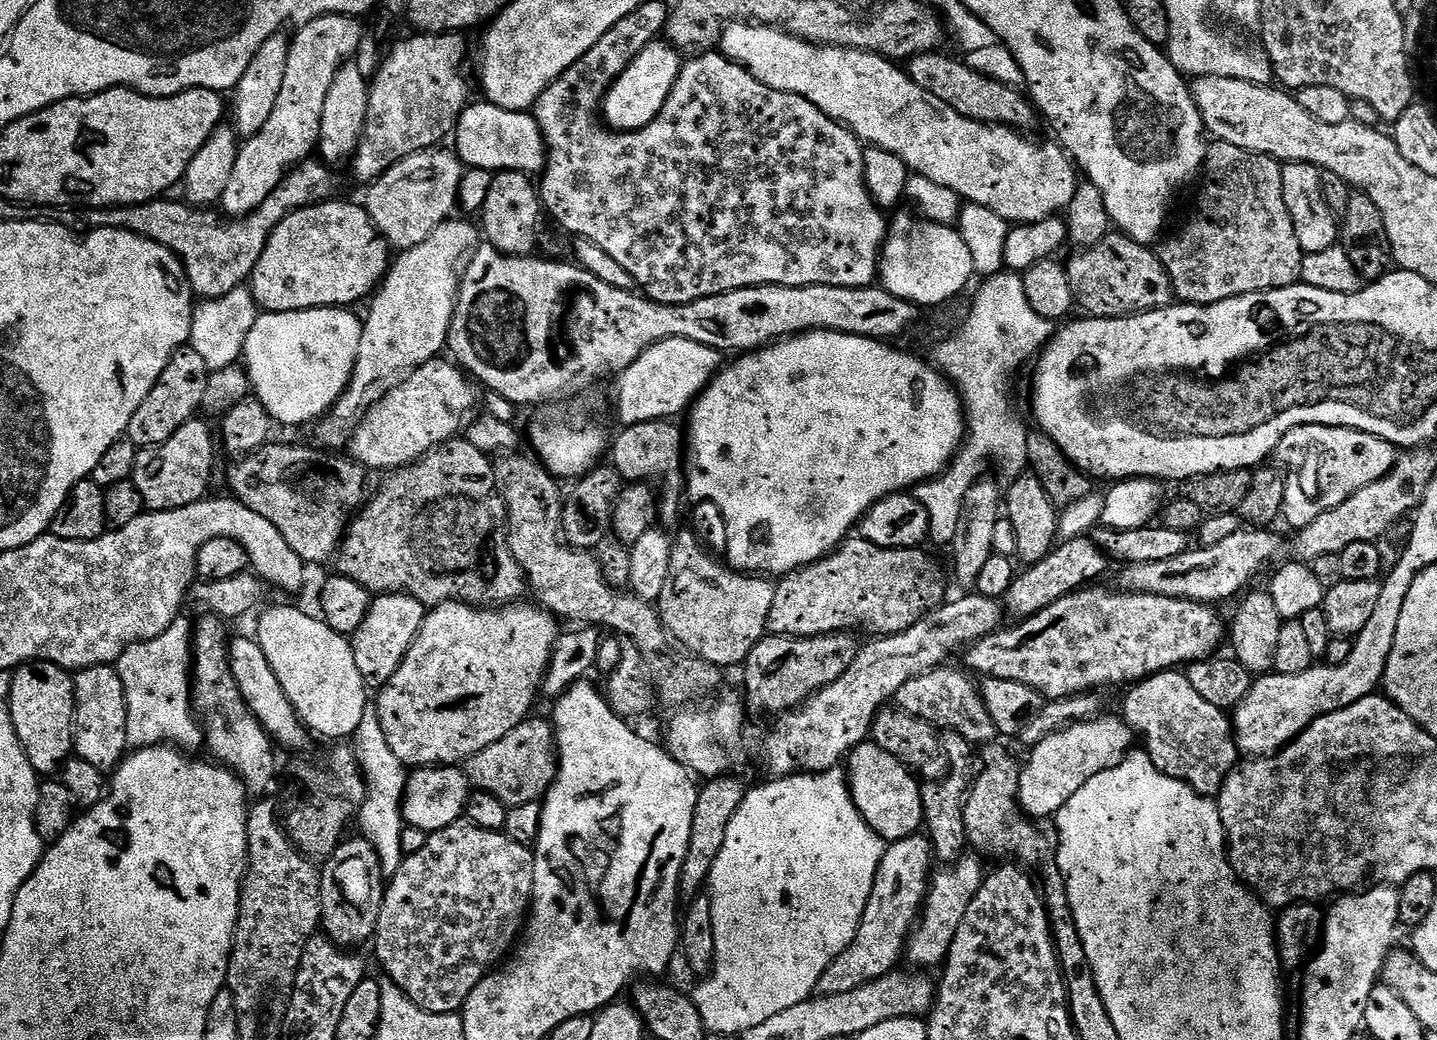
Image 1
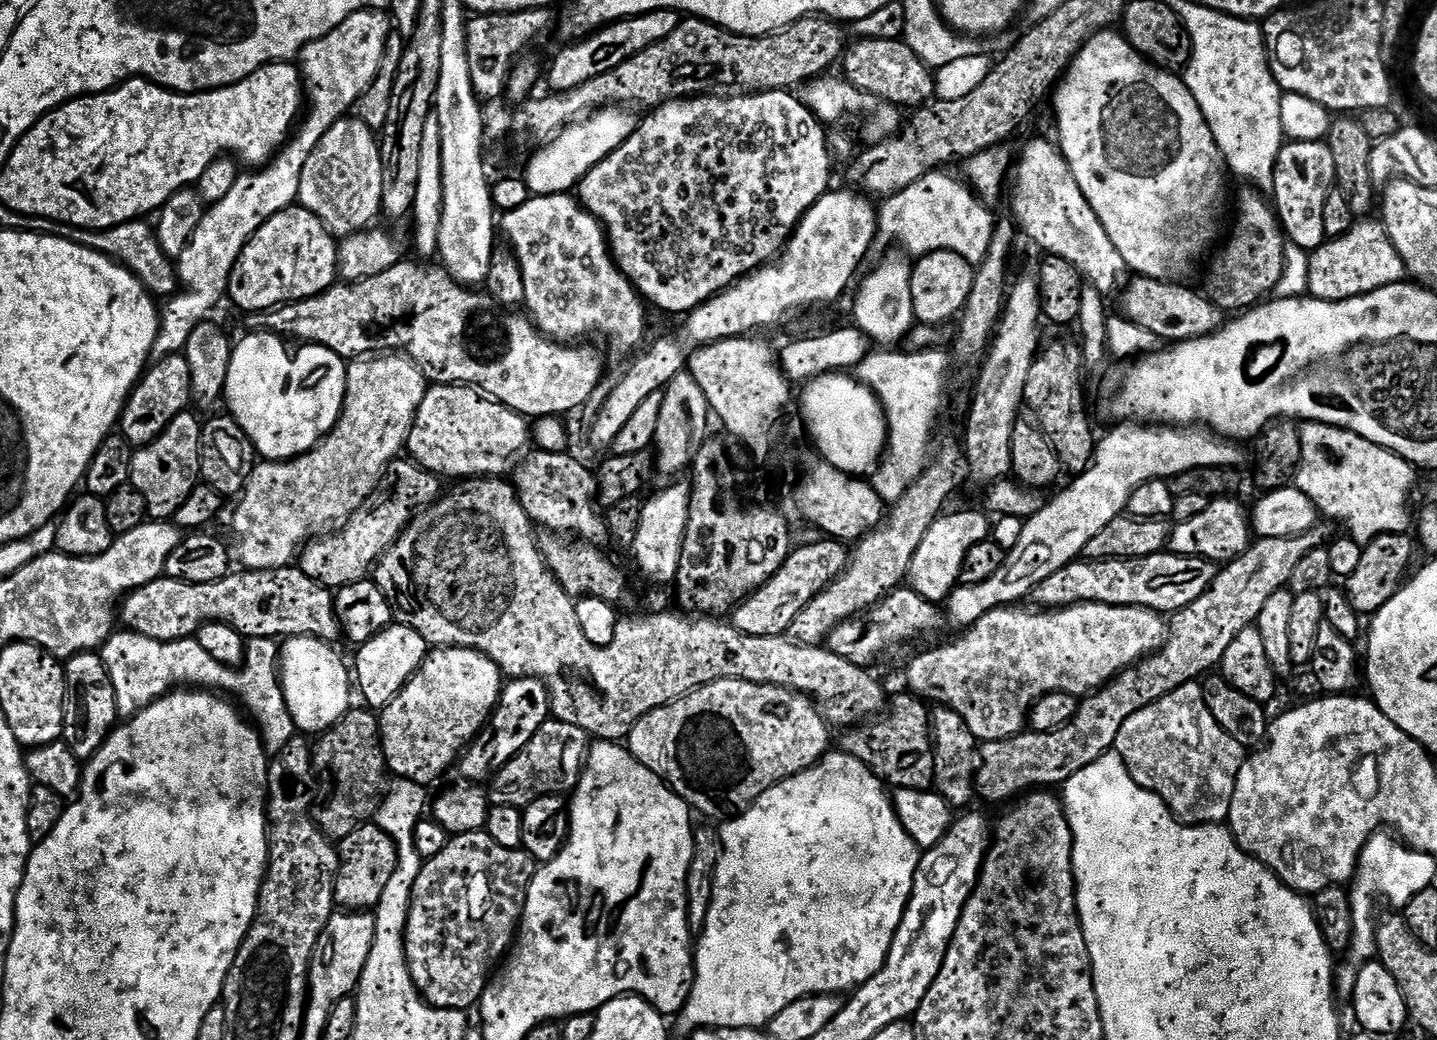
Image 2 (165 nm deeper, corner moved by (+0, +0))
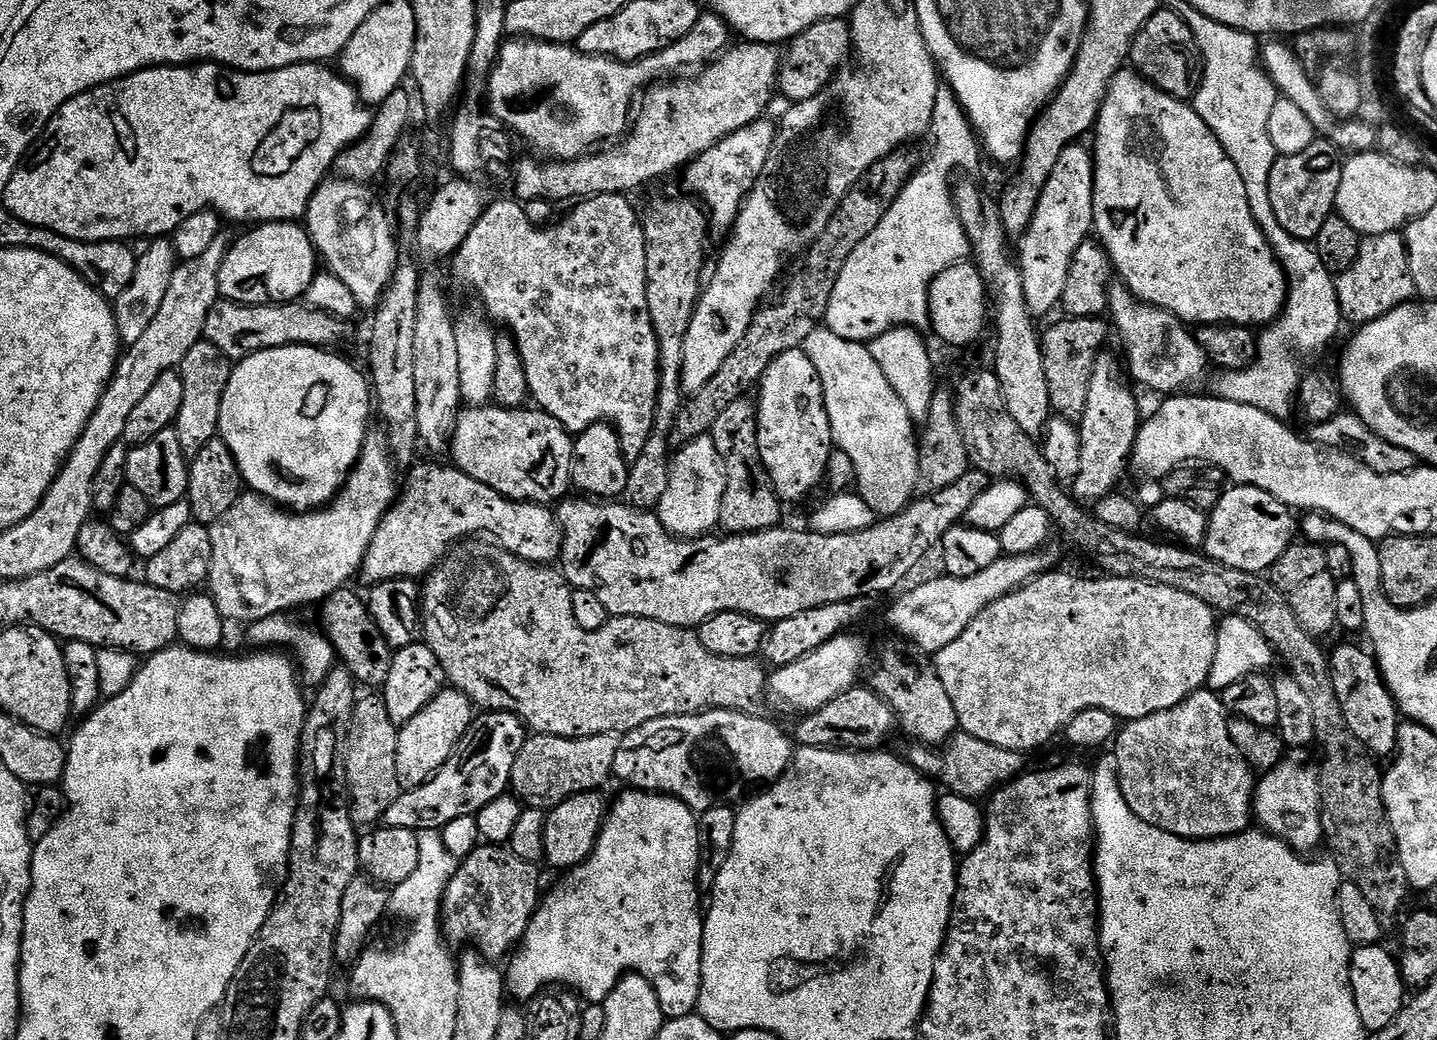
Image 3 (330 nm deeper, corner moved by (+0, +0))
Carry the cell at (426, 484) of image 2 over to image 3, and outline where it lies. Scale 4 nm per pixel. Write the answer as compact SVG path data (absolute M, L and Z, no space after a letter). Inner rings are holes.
M420 464L409 474L405 484L403 481L398 499L384 515L384 521L378 526L370 542L370 550L366 550L364 565L358 573L359 579L365 580L365 585L427 577L448 555L453 545L471 537L468 536L471 532L485 532L488 535L485 537L499 542L507 552L531 564L552 566L559 561L564 535L551 507L540 502L510 500L505 493L494 490L491 484L478 482L474 476L468 476L455 466L447 467L443 468L440 464Z

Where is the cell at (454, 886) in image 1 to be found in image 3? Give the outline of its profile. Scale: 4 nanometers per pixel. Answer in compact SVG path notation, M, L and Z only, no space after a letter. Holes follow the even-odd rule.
M479 846L456 865L454 878L444 891L444 902L440 905L442 932L447 943L468 943L489 961L499 961L499 956L507 957L524 939L528 924L542 899L540 892L540 871L537 865L526 862L512 853L508 846Z

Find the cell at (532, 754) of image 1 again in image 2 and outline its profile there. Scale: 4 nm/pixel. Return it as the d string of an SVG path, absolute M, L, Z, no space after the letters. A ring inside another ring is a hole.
M550 718L526 742L526 746L502 770L498 770L490 781L490 800L492 804L505 804L523 810L543 796L568 794L575 789L584 773L584 765L588 759L590 737L586 730L578 726L570 726L570 722L562 722Z

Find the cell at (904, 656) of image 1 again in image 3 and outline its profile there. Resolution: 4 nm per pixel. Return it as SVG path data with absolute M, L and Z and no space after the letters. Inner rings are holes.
M710 708L689 716L654 718L640 728L635 728L621 739L612 771L615 779L625 780L625 785L642 792L667 794L699 814L717 806L736 802L747 790L748 784L771 786L781 779L792 766L794 740L772 720L751 712L735 712L733 708Z

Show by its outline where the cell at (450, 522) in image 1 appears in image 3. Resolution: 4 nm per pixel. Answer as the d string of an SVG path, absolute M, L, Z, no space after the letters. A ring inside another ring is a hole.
M464 542L453 547L423 581L422 640L430 650L434 650L438 662L442 662L442 670L447 683L451 687L459 689L460 692L466 693L477 709L512 712L520 717L533 733L542 736L557 736L558 738L627 734L654 718L689 716L695 712L707 712L710 708L733 708L735 712L751 712L753 714L765 711L763 709L764 700L766 701L770 672L757 657L722 658L718 654L710 654L710 650L706 650L706 646L702 646L699 635L693 629L666 626L666 622L654 622L641 616L613 616L606 626L602 626L602 630L587 632L582 630L582 626L578 626L578 622L574 622L570 585L568 579L564 577L563 571L552 566L526 562L522 558L510 554L496 542L468 543L472 542Z

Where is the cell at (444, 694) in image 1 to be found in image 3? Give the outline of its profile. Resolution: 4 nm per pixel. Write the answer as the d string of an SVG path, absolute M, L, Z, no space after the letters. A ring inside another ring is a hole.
M448 686L438 693L410 722L398 728L398 778L401 789L417 788L450 759L460 743L462 729L474 719L472 699L459 689Z

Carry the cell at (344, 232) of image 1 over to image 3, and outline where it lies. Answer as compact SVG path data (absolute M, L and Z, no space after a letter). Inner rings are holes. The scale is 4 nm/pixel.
M291 220L270 222L267 226L251 229L252 236L244 236L228 249L227 257L220 267L220 295L237 304L267 304L269 302L296 302L307 293L308 283L318 271L318 253L308 237L307 227Z

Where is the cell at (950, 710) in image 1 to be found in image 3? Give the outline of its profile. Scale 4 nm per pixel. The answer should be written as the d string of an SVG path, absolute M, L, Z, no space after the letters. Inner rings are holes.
M1049 570L1042 576L1031 580L1029 584L1024 584L1020 588L1015 588L1010 592L998 598L990 606L986 606L986 610L982 610L982 614L978 614L978 618L974 618L970 622L970 626L966 626L966 630L962 630L962 634L958 634L958 638L954 638L954 642L950 642L950 646L946 646L938 653L935 653L934 663L938 670L938 678L942 678L942 686L946 686L946 694L950 694L950 702L954 702L954 714L958 714L958 722L960 723L959 731L970 734L974 738L978 738L982 742L990 742L994 746L1002 746L1006 750L1014 750L1031 754L1035 748L1040 748L1043 744L1051 742L1055 736L1059 737L1064 731L1064 727L1070 722L1070 718L1074 718L1074 714L1078 714L1082 710L1090 710L1097 708L1098 710L1110 710L1121 721L1127 722L1137 720L1138 718L1146 718L1150 714L1158 714L1162 710L1170 710L1174 706L1178 706L1186 698L1190 698L1190 694L1201 691L1207 685L1210 678L1210 666L1214 666L1214 654L1216 653L1216 626L1218 623L1217 613L1212 611L1210 606L1206 606L1206 602L1202 602L1202 598L1194 598L1194 594L1186 594L1177 588L1170 586L1162 586L1161 584L1151 584L1145 580L1131 580L1130 578L1118 578L1117 576L1105 575L1104 580L1083 580L1080 576L1071 576L1068 572L1056 572L1057 570Z

